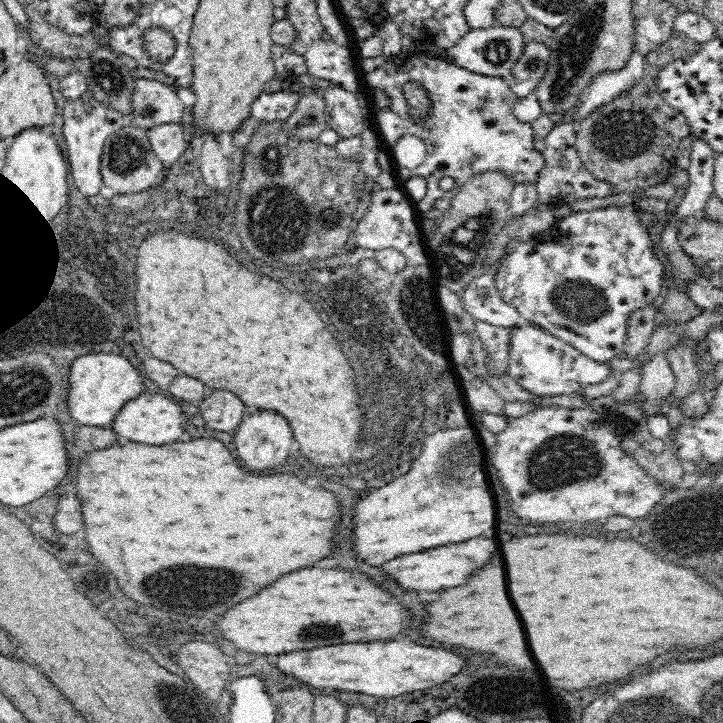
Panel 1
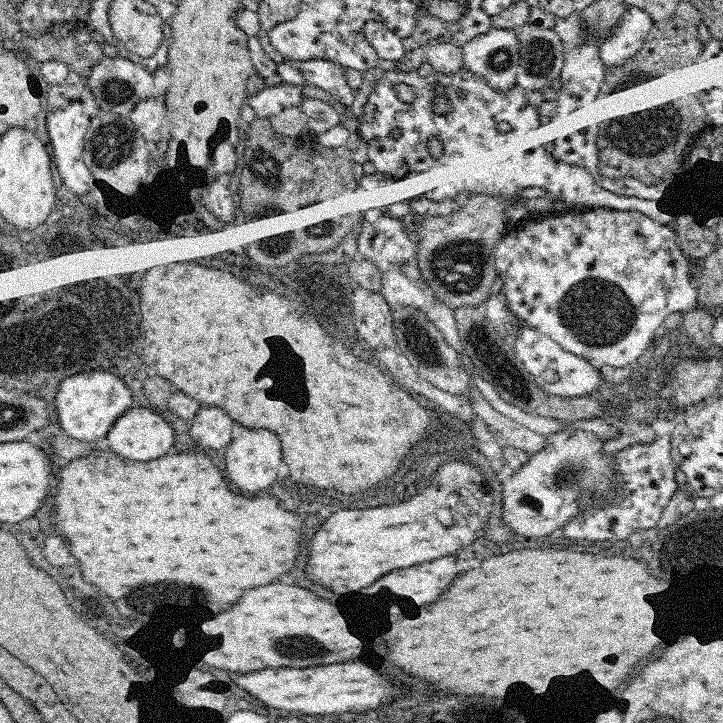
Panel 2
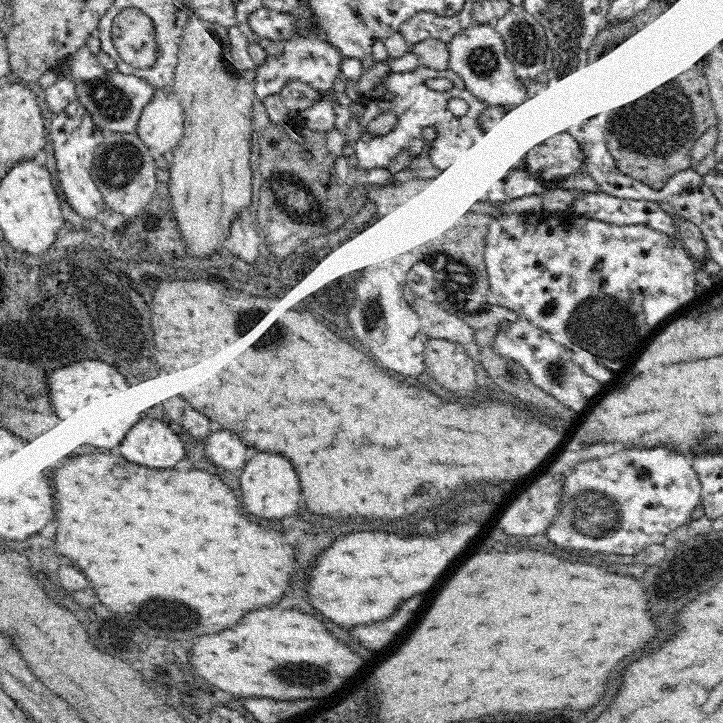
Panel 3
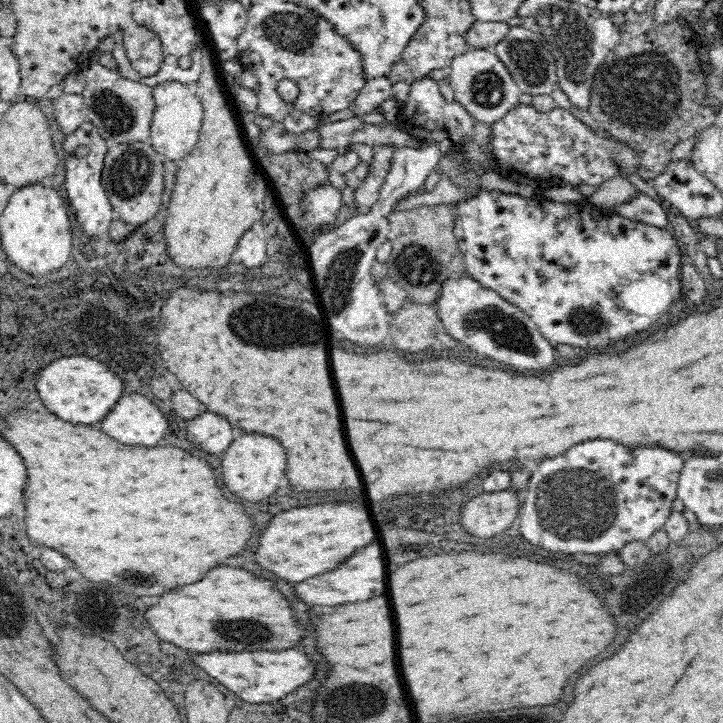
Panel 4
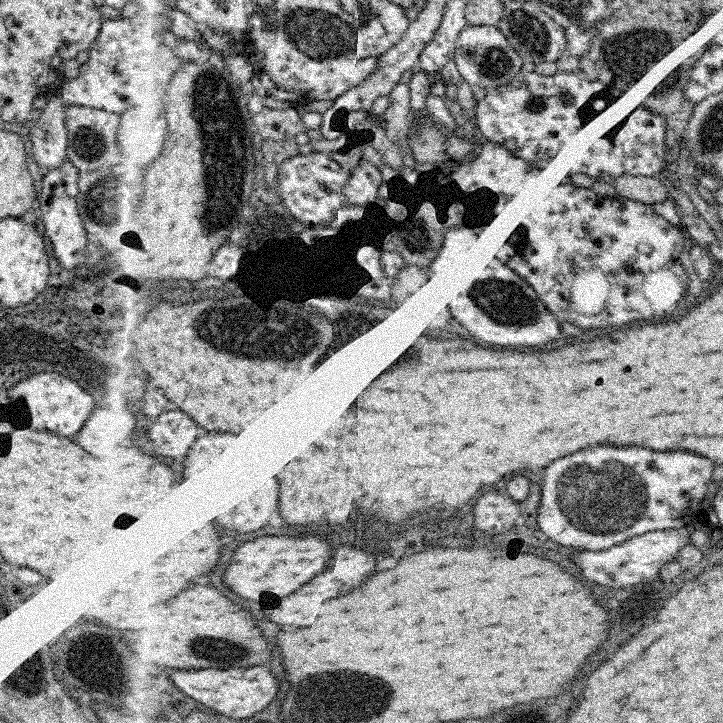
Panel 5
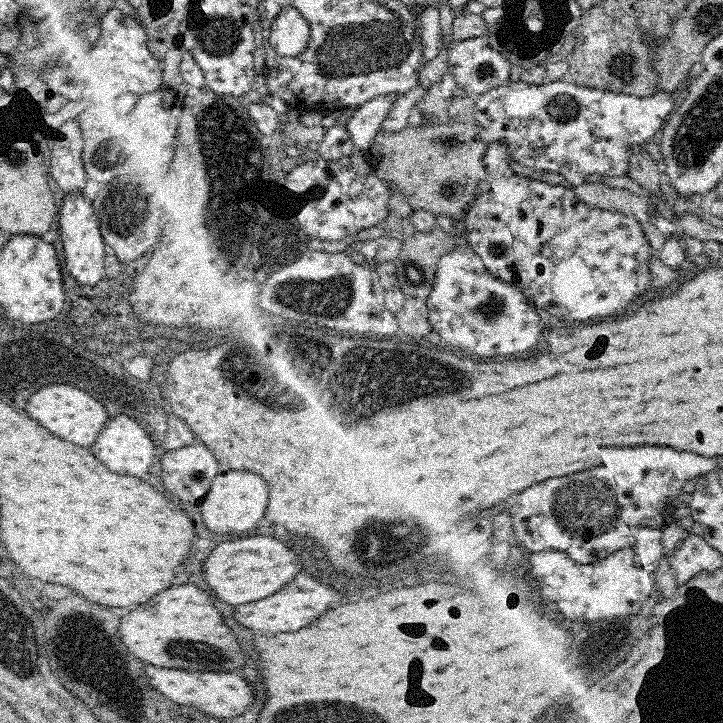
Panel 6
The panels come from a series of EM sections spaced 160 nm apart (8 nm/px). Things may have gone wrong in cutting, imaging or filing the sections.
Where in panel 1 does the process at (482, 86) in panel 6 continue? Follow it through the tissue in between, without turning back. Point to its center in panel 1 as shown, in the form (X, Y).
(493, 52)

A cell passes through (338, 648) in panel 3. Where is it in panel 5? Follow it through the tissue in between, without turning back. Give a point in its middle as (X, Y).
(182, 634)

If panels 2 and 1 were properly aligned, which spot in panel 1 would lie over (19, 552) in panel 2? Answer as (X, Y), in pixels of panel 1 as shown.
(19, 538)

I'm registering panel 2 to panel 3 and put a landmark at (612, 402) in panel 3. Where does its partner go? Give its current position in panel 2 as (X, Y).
(606, 402)

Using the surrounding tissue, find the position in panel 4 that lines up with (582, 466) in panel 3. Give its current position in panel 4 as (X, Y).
(563, 455)

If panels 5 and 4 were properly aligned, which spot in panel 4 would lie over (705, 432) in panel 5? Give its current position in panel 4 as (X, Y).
(679, 438)

